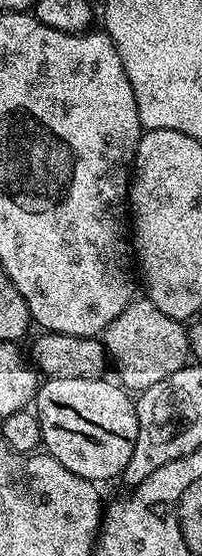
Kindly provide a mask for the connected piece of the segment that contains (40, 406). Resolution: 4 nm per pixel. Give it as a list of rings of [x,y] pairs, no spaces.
[[[47,378],[35,393],[33,411],[41,422],[42,447],[46,455],[57,458],[65,470],[73,470],[73,474],[92,482],[122,477],[125,466],[129,466],[129,458],[133,458],[139,429],[135,400],[126,388],[115,382],[110,384],[107,378]]]

